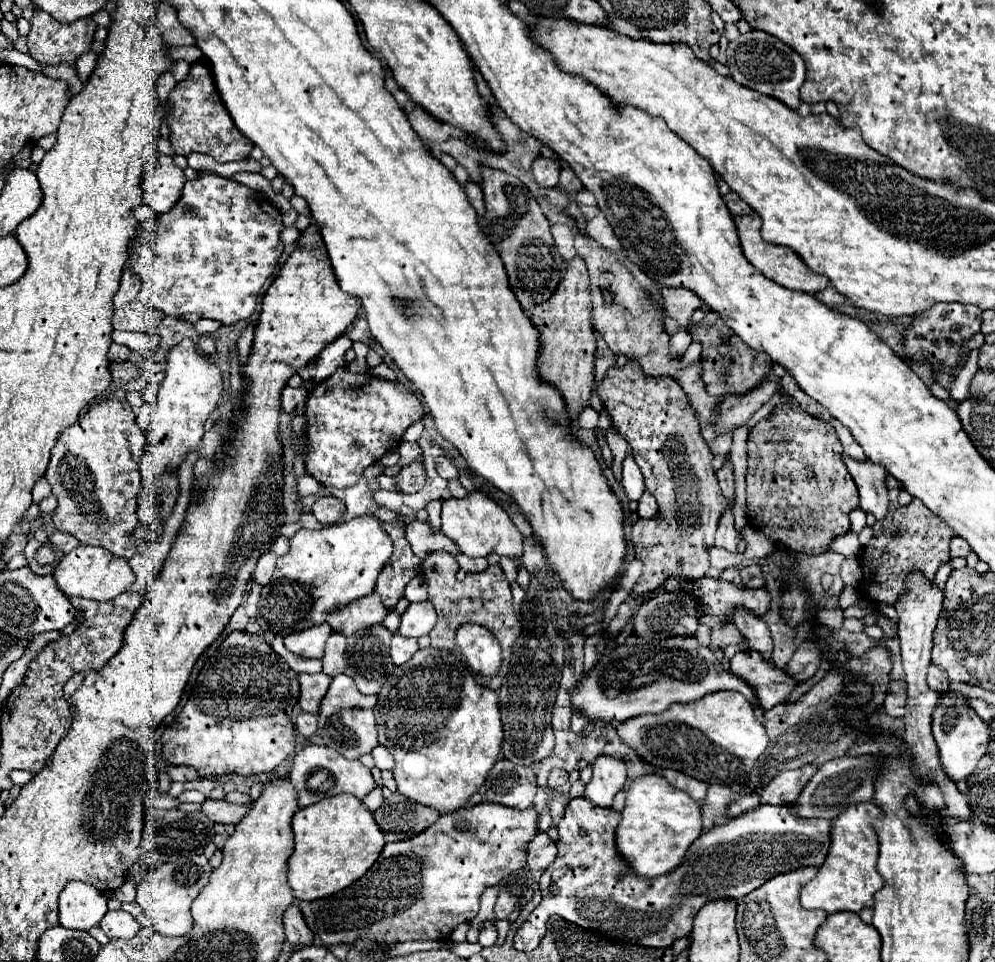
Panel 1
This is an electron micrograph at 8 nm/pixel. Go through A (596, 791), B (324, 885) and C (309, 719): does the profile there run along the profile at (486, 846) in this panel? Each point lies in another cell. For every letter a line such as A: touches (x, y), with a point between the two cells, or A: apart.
A: apart
B: touches (350, 885)
C: apart

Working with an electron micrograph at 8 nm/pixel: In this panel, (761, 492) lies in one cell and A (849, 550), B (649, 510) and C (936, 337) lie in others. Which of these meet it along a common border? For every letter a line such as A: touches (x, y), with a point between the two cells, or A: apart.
A: touches (836, 537)
B: apart
C: apart

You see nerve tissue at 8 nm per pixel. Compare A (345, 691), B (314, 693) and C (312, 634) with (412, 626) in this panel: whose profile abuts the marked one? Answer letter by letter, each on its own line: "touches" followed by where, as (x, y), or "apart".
A: apart
B: apart
C: apart

